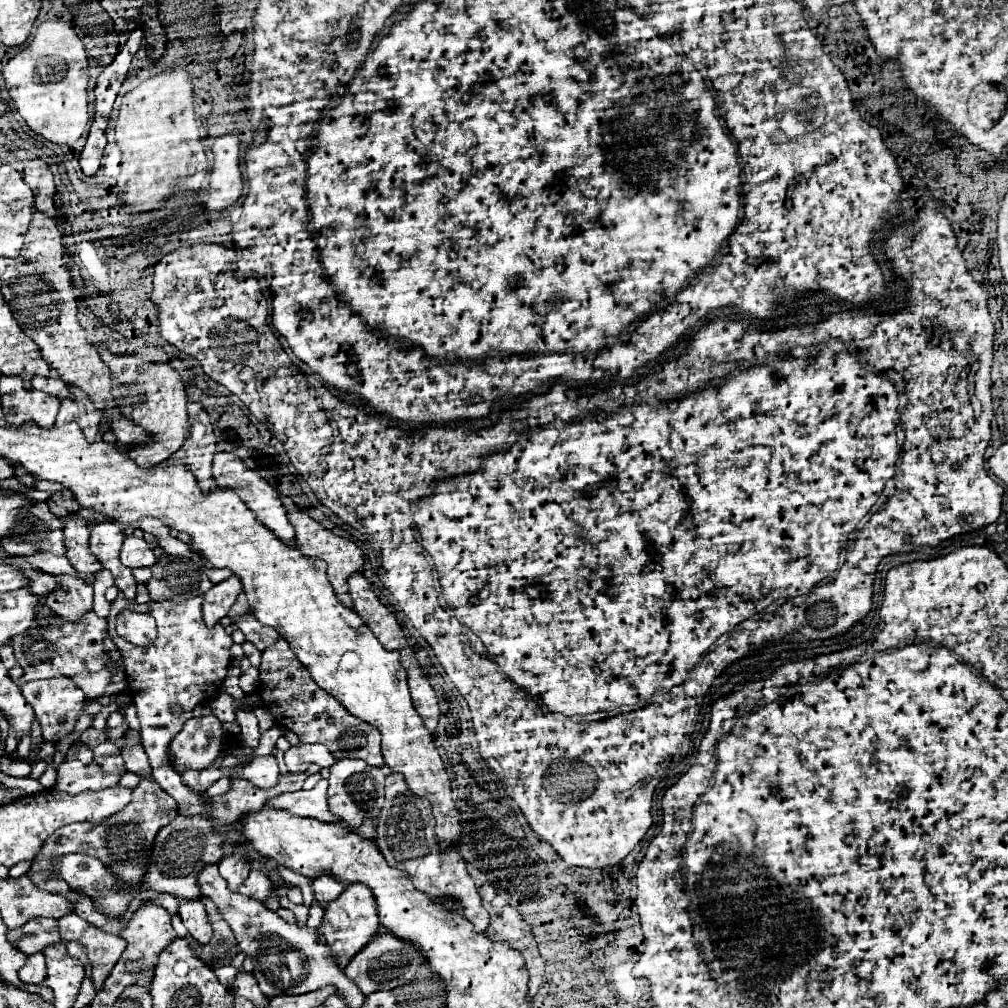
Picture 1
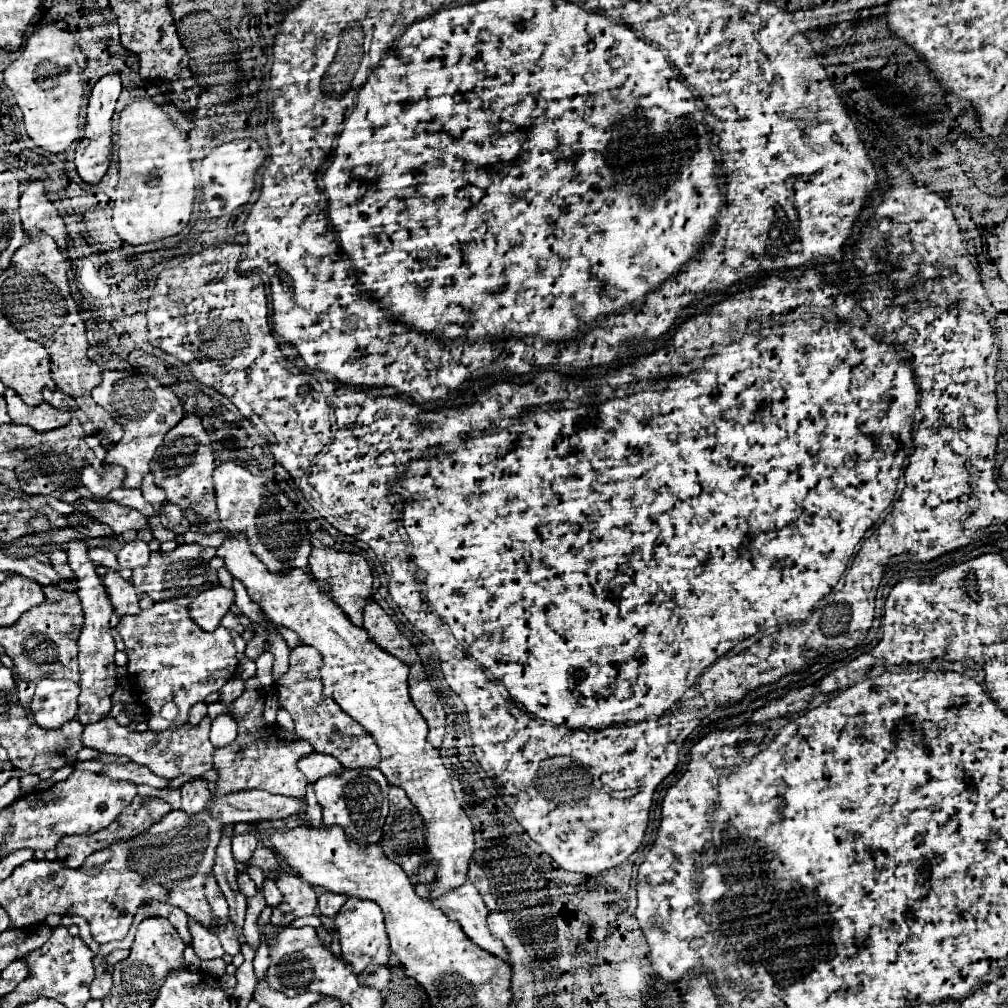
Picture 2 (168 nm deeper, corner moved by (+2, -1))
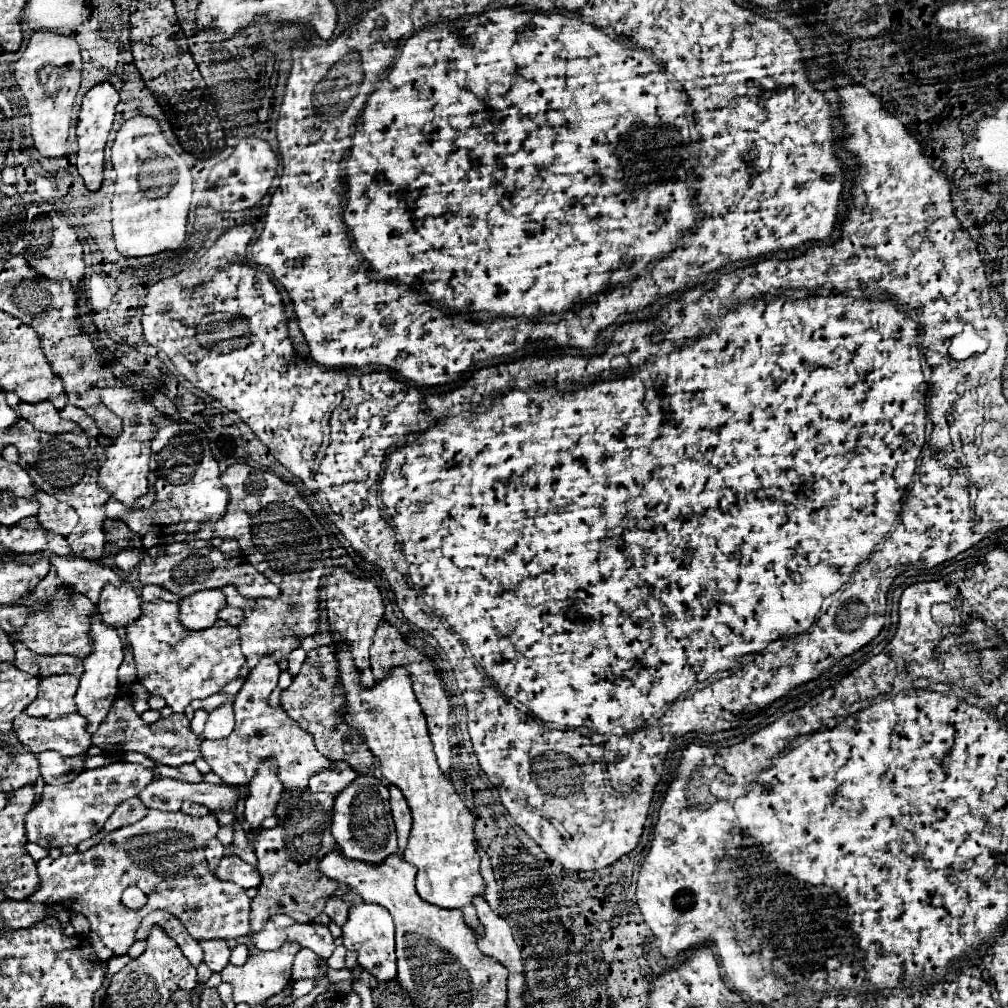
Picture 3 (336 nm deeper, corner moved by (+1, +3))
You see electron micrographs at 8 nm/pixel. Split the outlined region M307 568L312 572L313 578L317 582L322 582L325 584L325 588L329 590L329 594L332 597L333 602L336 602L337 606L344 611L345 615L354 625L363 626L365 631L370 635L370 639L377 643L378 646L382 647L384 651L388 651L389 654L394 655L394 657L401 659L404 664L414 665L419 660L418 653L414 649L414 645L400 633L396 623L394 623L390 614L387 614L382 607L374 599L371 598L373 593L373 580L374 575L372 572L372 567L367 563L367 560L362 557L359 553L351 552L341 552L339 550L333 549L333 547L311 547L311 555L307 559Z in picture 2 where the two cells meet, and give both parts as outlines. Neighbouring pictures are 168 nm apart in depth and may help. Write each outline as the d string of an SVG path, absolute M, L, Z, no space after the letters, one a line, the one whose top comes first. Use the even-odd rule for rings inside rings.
M311 547L307 568L317 582L325 584L333 602L344 611L354 625L363 626L363 608L373 593L372 567L359 553L341 552L333 547Z
M368 598L364 604L363 627L374 643L401 659L404 664L414 665L419 660L414 645L400 633L391 615L372 598Z

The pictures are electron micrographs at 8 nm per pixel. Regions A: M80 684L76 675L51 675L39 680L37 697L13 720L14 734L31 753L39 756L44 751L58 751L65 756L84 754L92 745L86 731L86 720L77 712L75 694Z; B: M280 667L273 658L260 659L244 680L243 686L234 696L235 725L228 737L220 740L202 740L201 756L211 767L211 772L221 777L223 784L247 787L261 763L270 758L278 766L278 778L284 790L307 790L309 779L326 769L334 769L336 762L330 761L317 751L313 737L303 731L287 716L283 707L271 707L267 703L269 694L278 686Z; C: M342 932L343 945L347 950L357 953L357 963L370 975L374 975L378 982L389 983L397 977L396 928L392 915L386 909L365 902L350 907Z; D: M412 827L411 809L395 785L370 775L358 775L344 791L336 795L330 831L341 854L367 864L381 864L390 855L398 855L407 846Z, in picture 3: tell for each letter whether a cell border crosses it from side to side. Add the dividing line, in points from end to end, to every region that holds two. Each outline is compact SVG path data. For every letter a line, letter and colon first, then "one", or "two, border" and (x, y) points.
A: two, border (25, 712), (31, 716), (48, 717), (51, 719), (76, 712)
B: one
C: one
D: two, border (388, 784), (390, 812), (397, 837), (397, 846), (401, 850)

